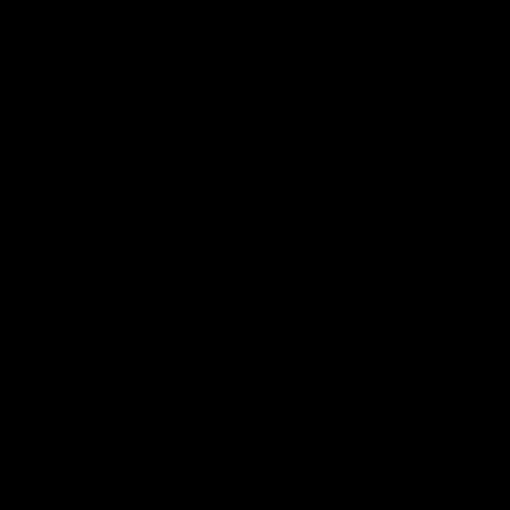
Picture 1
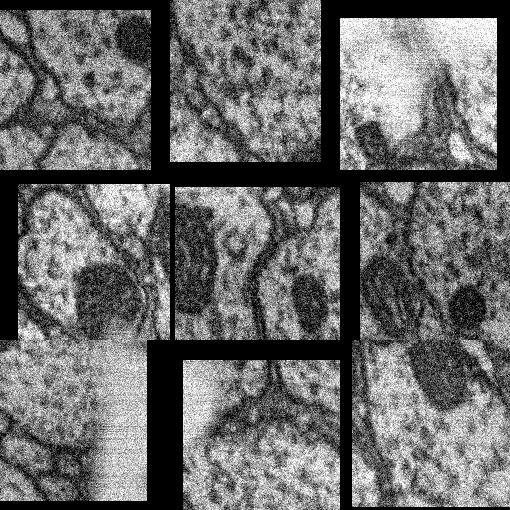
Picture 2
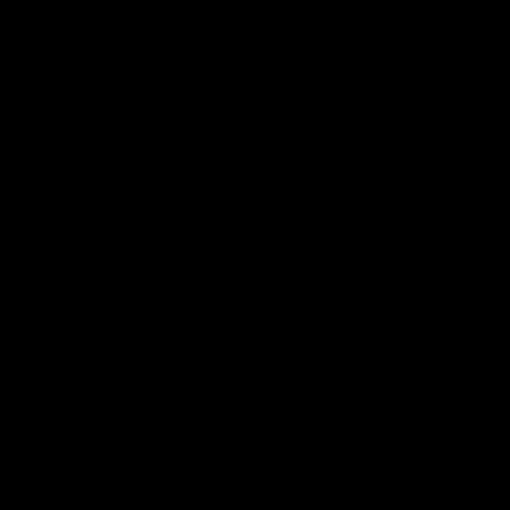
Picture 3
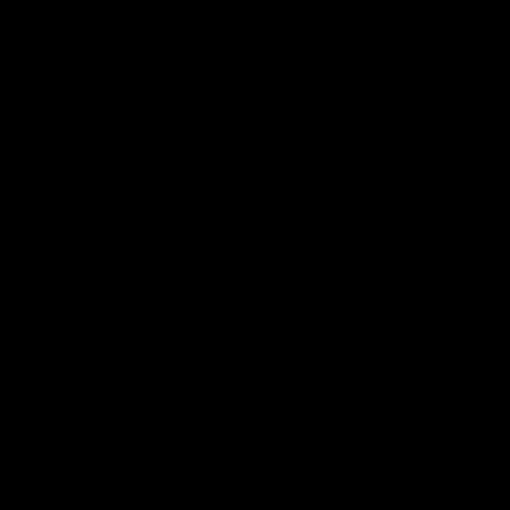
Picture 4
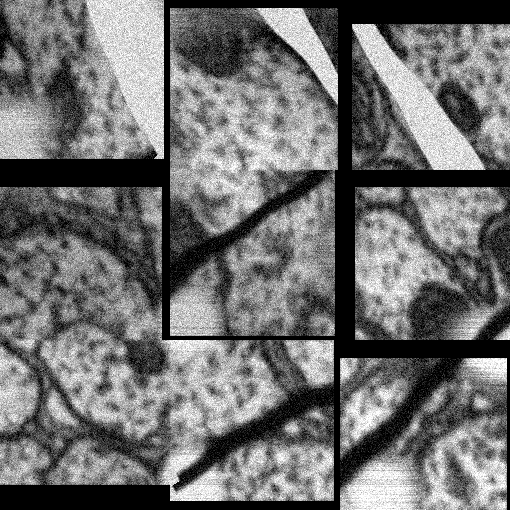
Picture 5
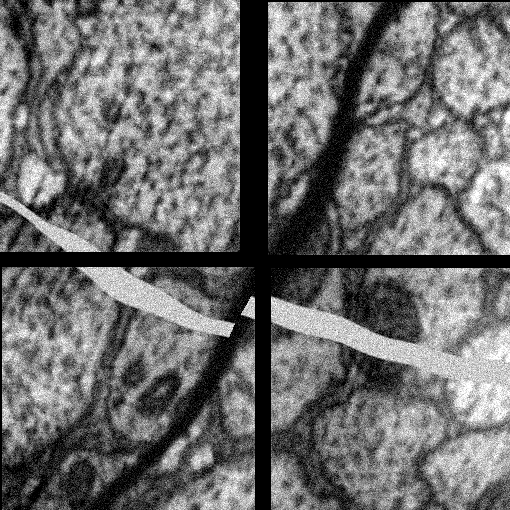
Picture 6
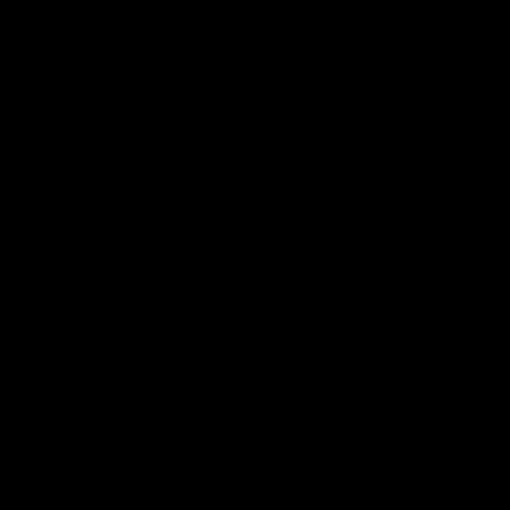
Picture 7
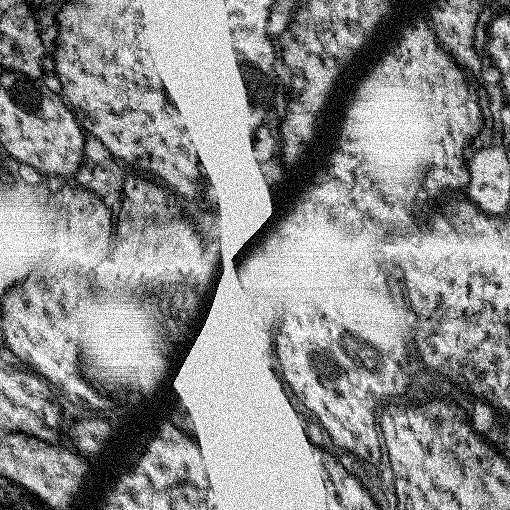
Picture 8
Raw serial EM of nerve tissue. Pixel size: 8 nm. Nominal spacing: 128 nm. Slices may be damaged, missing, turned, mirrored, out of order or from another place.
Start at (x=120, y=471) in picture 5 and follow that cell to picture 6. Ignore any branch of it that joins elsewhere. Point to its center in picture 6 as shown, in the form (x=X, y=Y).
(x=363, y=170)

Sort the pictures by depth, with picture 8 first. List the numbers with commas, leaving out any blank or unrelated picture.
8, 6, 2, 5

